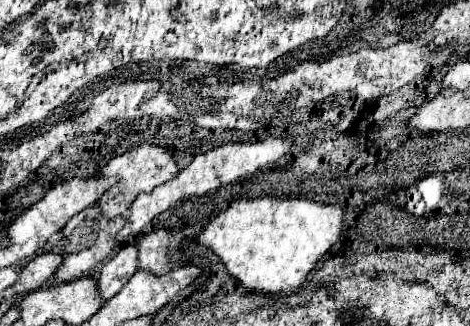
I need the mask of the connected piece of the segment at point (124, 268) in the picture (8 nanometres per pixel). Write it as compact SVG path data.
M127 245L123 249L119 249L119 253L109 259L99 273L95 273L95 281L97 281L97 293L105 299L113 297L121 285L125 285L129 281L129 277L137 271L137 247L135 245Z

